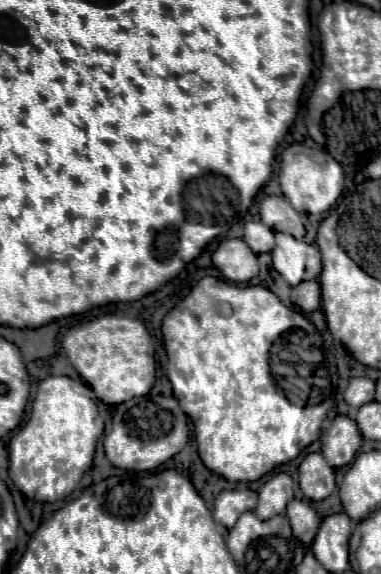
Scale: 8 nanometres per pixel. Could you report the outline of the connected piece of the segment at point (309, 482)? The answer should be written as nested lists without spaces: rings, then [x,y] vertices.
[[[308,454],[302,460],[298,472],[300,472],[302,494],[310,500],[324,500],[336,488],[334,470],[328,466],[322,454]]]

